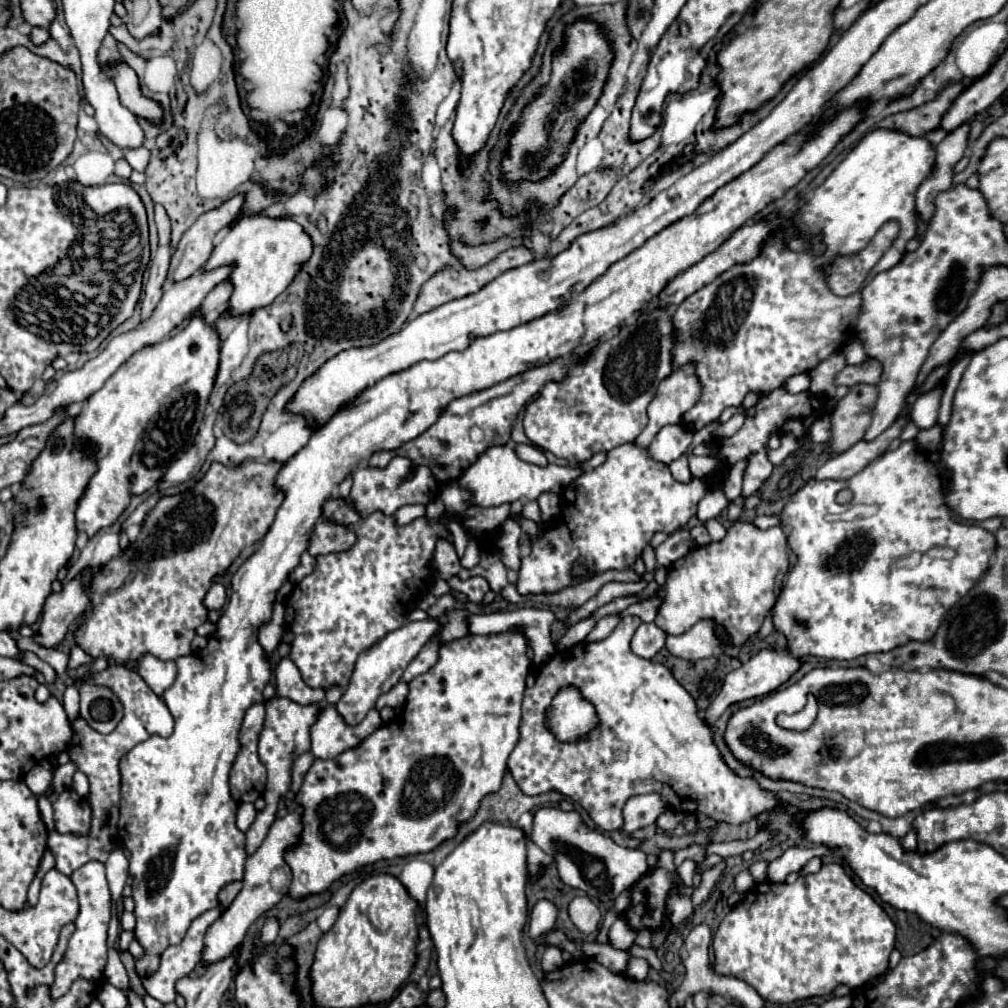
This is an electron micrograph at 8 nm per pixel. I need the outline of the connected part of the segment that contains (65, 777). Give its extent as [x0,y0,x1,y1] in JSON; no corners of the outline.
[53,763,77,795]

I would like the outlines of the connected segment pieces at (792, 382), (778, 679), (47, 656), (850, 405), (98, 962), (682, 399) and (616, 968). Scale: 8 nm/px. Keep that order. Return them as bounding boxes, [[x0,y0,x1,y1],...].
[[785,373,809,393],[707,649,799,725],[9,631,69,677],[831,385,879,453],[51,863,111,1001],[635,367,701,447],[577,941,627,973]]

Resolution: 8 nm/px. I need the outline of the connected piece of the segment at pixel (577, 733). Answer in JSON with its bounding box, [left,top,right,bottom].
[547,687,597,741]

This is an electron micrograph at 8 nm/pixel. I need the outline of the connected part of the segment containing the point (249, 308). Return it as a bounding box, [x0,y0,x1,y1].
[203,215,311,317]

